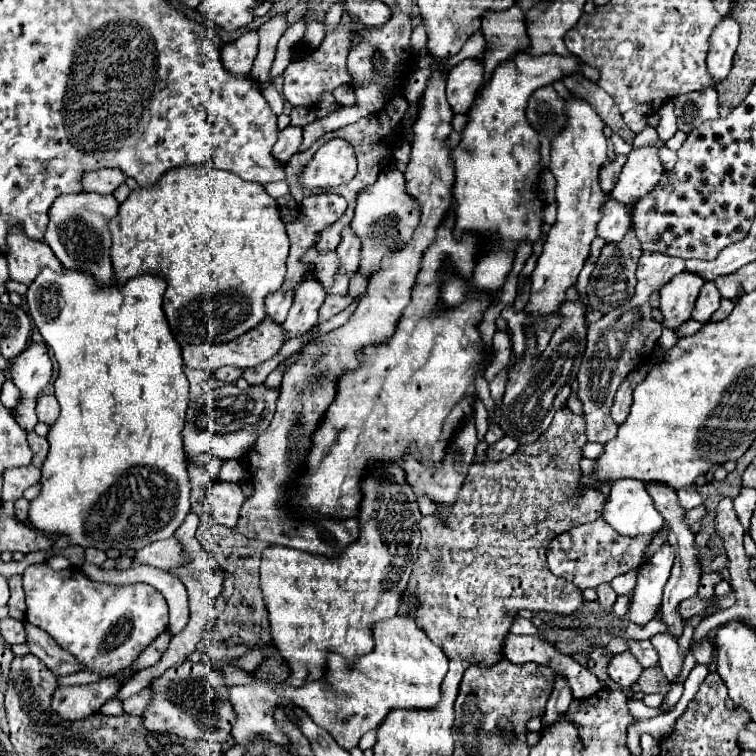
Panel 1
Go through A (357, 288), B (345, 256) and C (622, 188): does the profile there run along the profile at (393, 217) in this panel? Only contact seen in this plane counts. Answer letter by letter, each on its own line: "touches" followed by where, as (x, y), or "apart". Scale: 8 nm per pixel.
A: touches (363, 275)
B: touches (360, 246)
C: apart

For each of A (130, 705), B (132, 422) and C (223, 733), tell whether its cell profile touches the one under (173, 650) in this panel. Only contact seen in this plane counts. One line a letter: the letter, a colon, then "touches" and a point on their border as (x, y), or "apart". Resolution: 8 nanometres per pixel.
A: touches (136, 693)
B: touches (177, 528)
C: touches (165, 671)

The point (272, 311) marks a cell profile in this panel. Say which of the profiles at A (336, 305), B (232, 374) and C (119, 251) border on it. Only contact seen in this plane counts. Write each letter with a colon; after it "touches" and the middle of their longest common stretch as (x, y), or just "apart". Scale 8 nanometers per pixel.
A: apart
B: apart
C: touches (265, 298)

